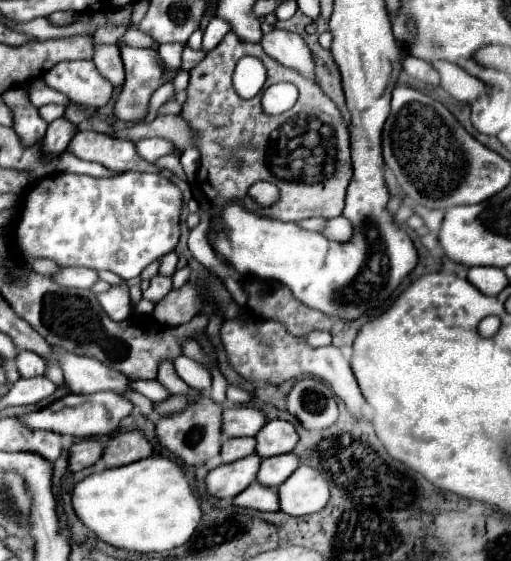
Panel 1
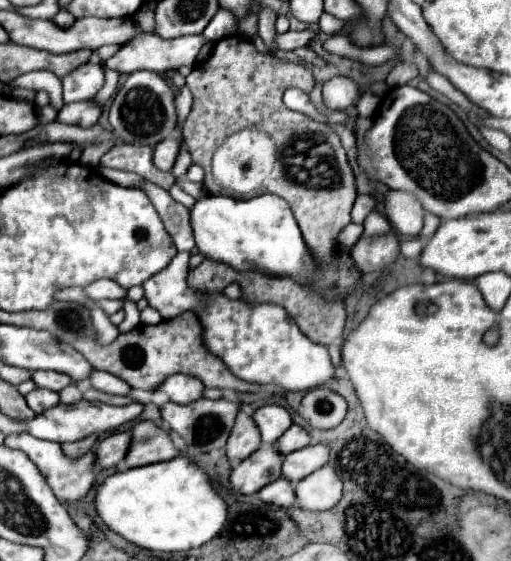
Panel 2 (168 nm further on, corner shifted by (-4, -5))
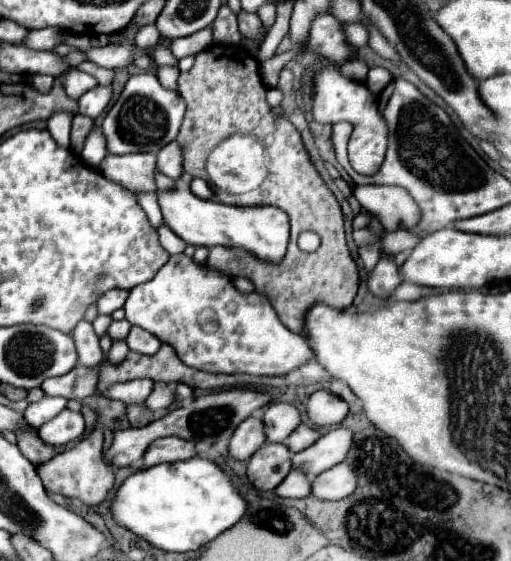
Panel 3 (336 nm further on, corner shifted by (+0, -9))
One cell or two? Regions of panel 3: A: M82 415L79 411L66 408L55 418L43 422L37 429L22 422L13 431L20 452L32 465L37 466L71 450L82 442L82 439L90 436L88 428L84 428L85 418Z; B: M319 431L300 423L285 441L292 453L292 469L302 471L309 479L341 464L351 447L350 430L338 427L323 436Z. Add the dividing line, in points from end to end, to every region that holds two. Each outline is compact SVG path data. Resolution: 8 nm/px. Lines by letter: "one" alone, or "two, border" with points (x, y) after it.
A: two, border (37, 429), (36, 432), (46, 443), (55, 445), (66, 444), (78, 437), (84, 429)
B: two, border (320, 434), (307, 447), (292, 454)

